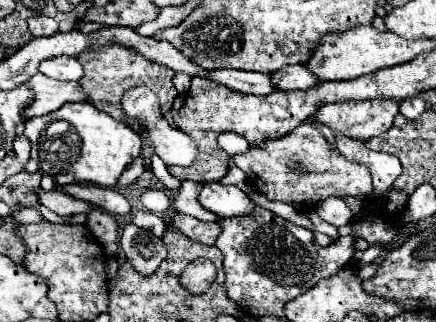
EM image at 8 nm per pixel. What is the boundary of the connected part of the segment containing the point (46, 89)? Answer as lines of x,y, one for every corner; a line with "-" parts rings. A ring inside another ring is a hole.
40,72
28,80
30,90
34,92
34,102
26,108
24,116
34,118
42,114
50,114
62,108
66,102
86,102
88,96
78,82
62,82
44,78

